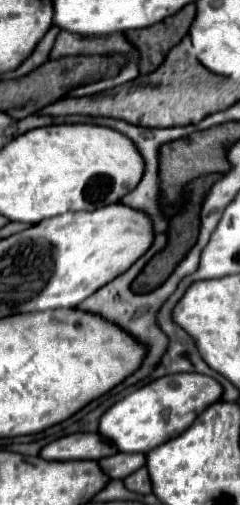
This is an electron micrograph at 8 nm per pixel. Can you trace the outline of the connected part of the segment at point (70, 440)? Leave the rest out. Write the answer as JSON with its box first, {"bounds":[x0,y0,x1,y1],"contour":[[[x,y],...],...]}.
{"bounds":[39,434,115,460],"contour":[[[69,434],[47,444],[39,458],[43,460],[101,460],[109,454],[115,454],[113,446],[105,442],[105,438],[97,438],[97,434]]]}

